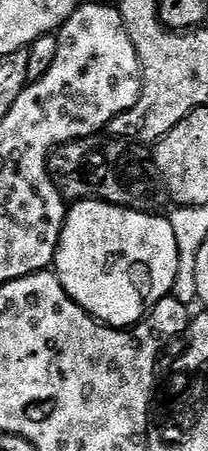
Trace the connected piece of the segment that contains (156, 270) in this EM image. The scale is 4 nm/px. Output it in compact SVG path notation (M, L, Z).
M79 200L69 205L53 267L70 296L86 312L111 328L130 330L141 325L148 310L153 310L174 292L174 283L178 281L182 267L182 254L173 223L167 217L165 220L162 214L110 204L107 200Z

